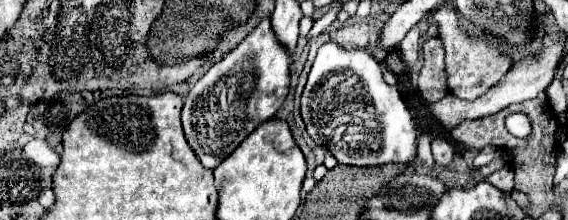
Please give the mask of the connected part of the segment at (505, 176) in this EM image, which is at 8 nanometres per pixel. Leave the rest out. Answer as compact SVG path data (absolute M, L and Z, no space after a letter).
M504 166L502 170L498 170L496 174L490 174L486 180L490 182L490 184L496 184L500 190L506 190L506 192L512 192L512 178L514 178L514 174L512 174L512 168L510 166Z

